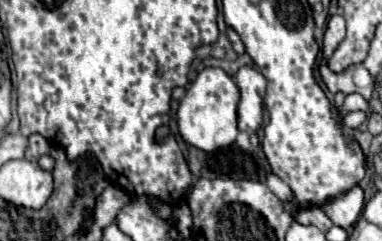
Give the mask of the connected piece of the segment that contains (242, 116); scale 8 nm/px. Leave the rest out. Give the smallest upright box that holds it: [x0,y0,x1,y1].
[236,66,266,130]

